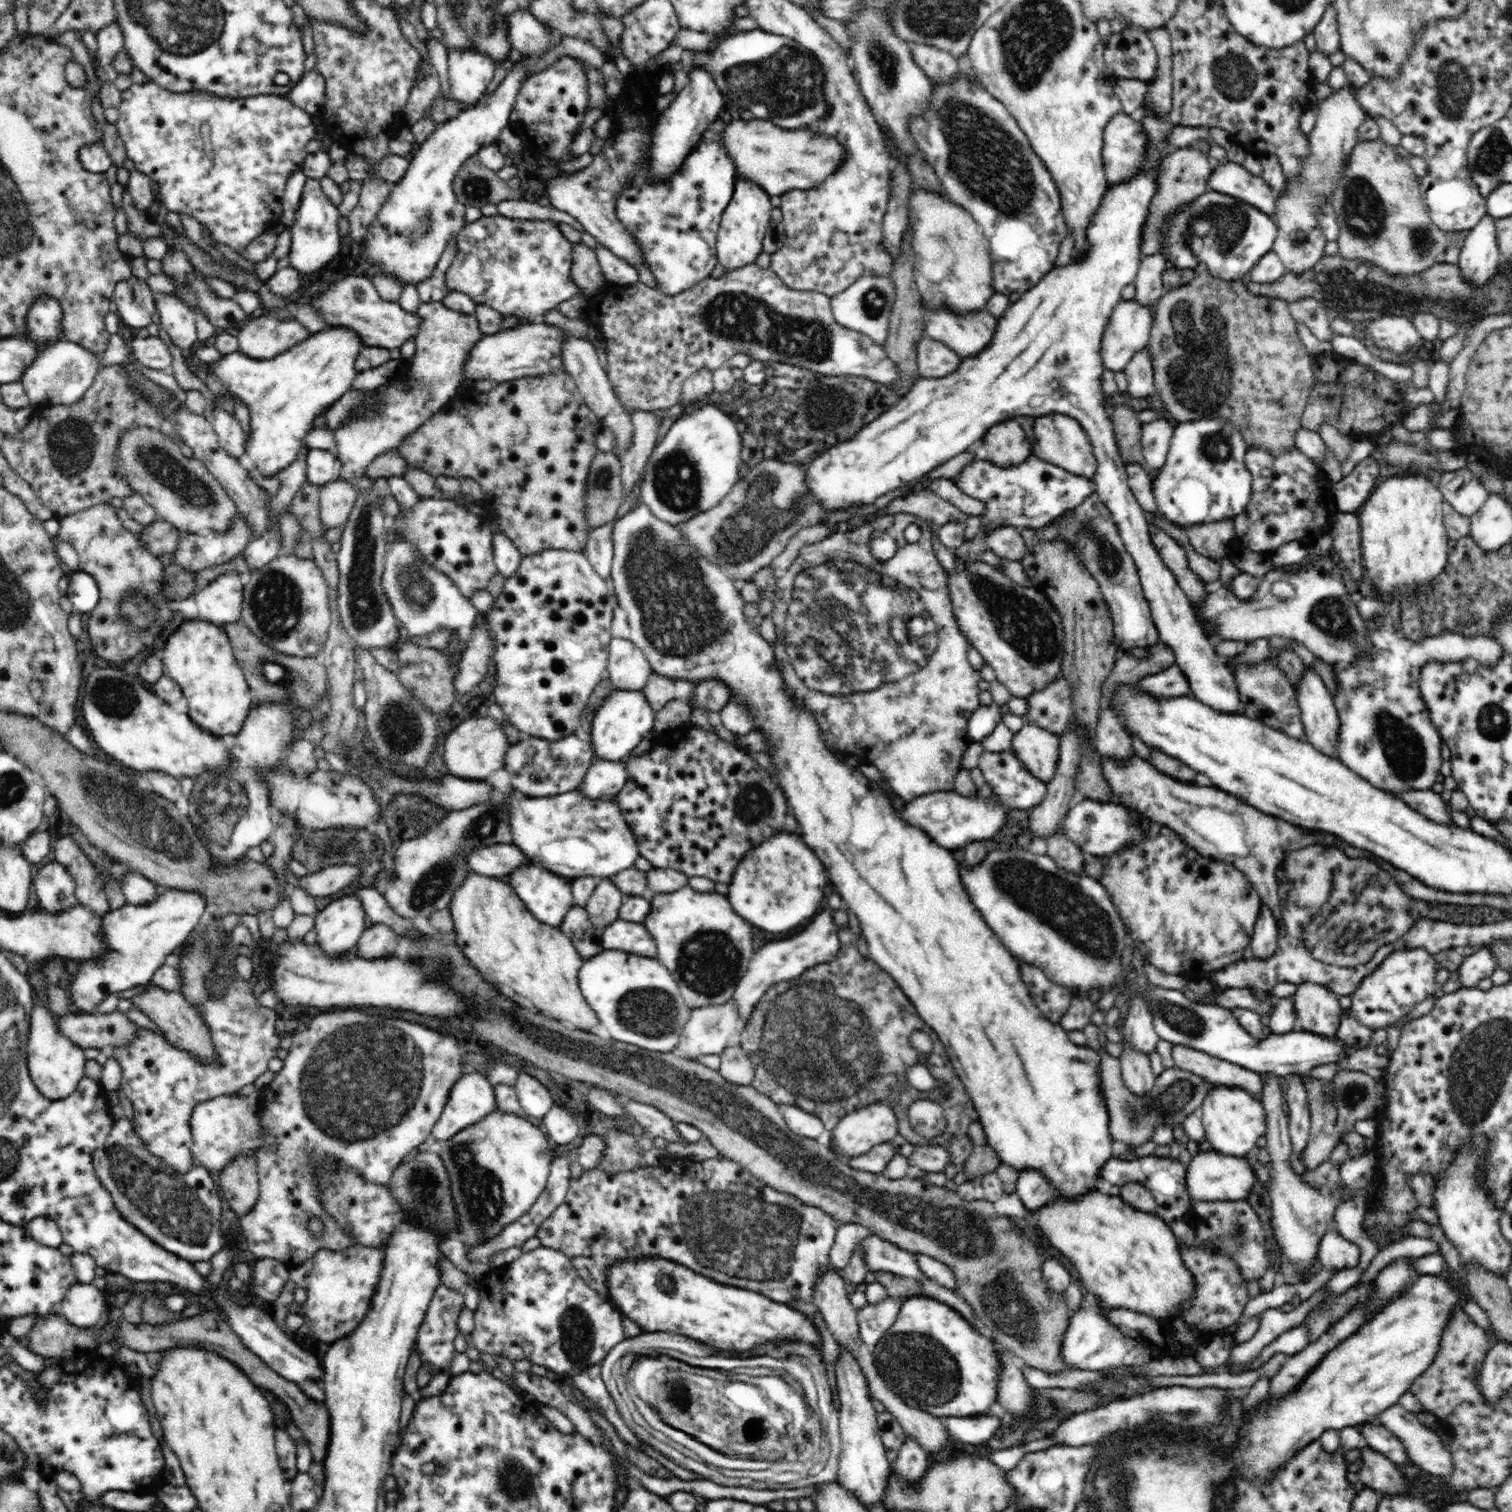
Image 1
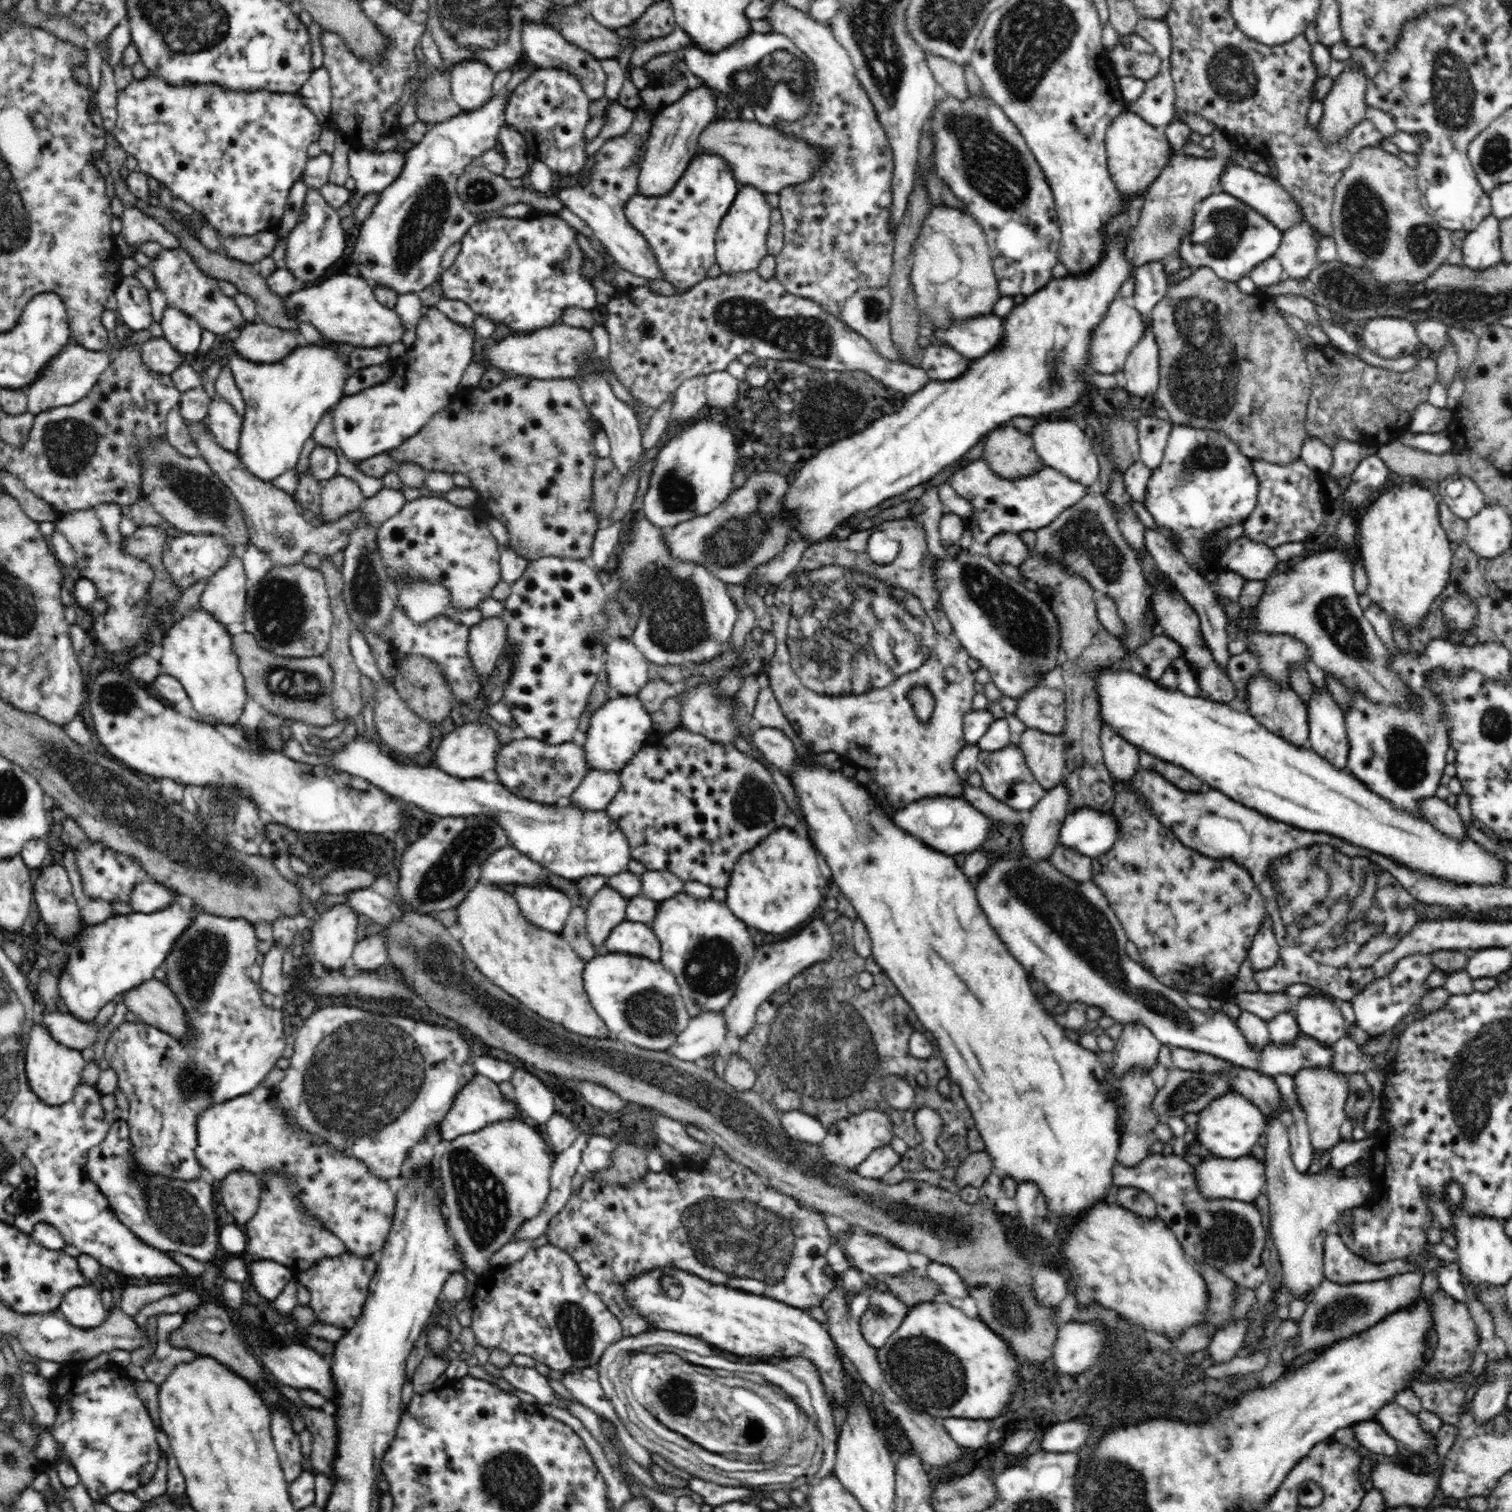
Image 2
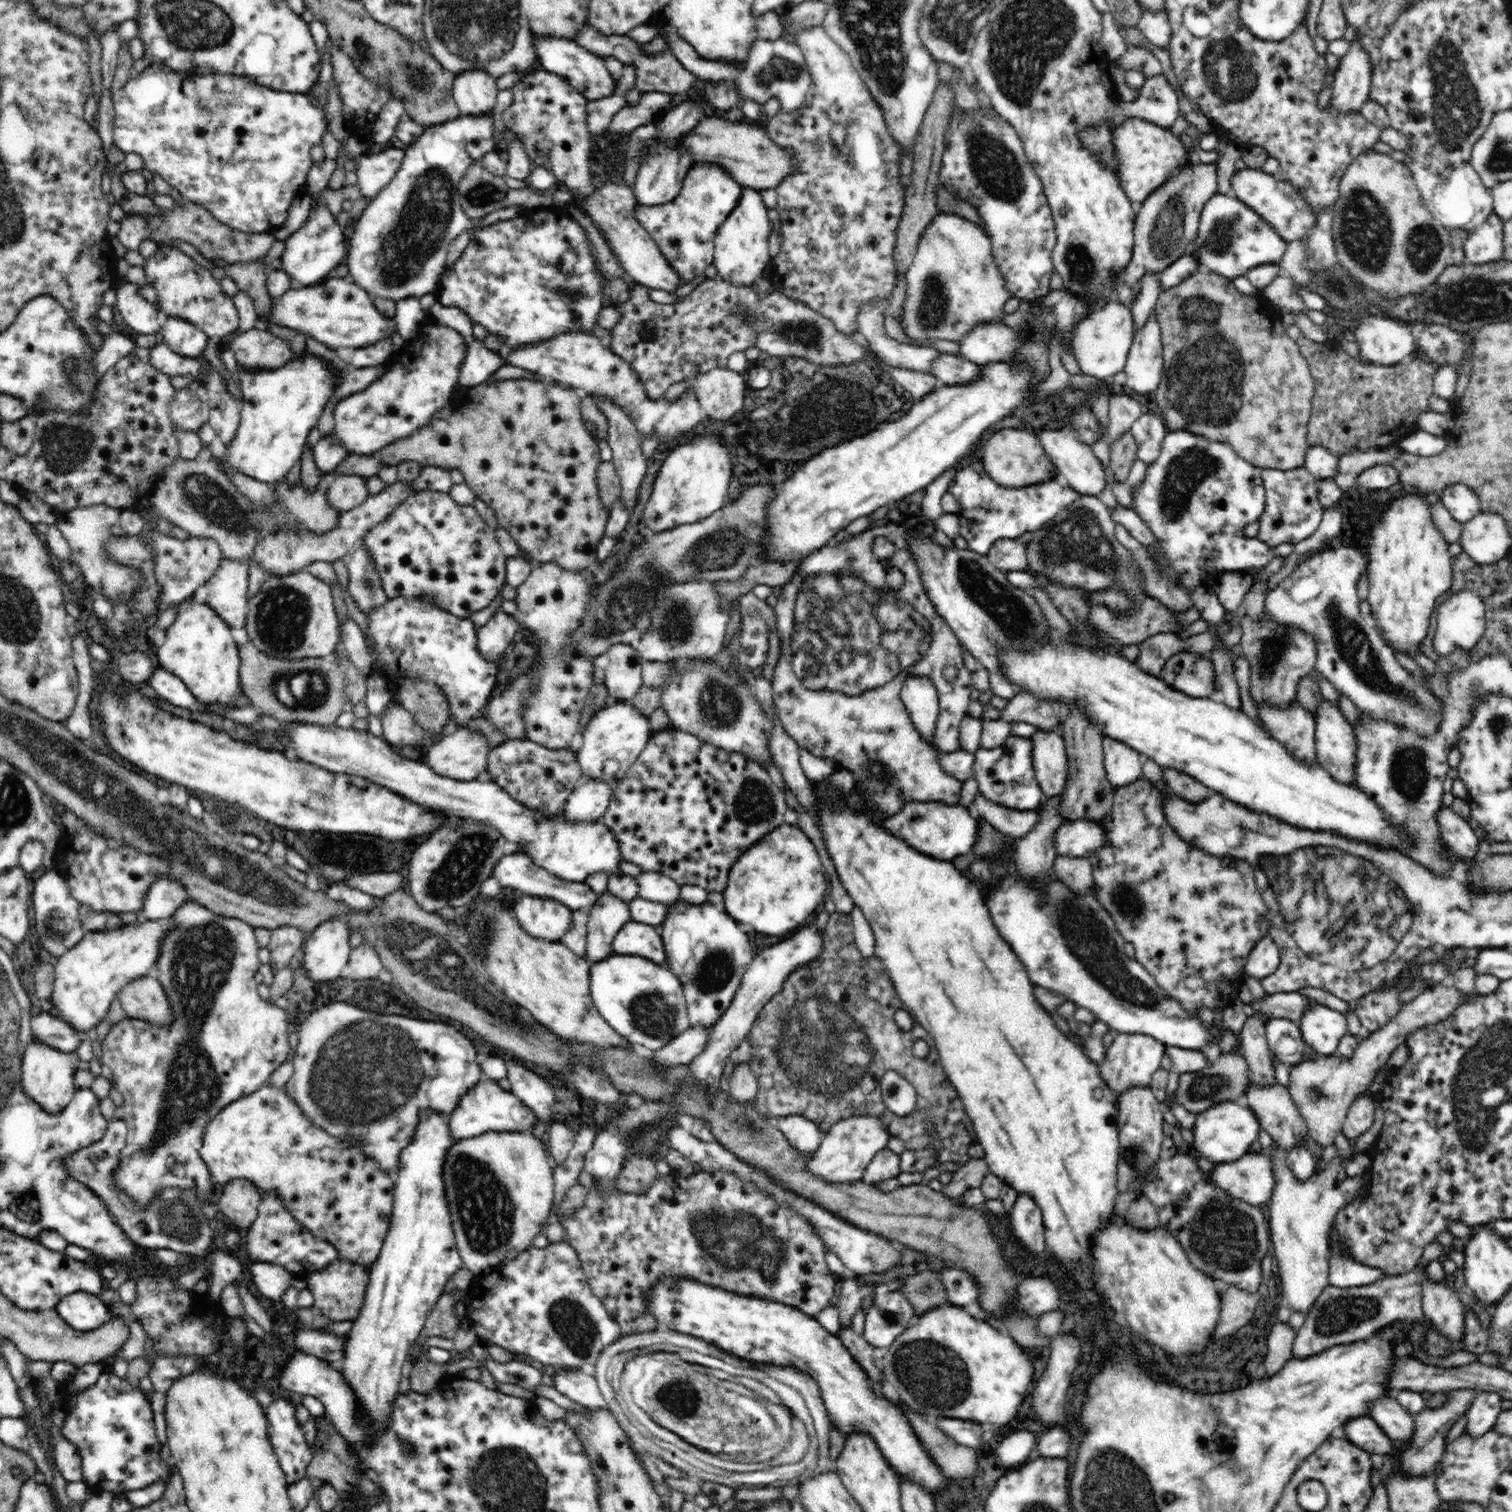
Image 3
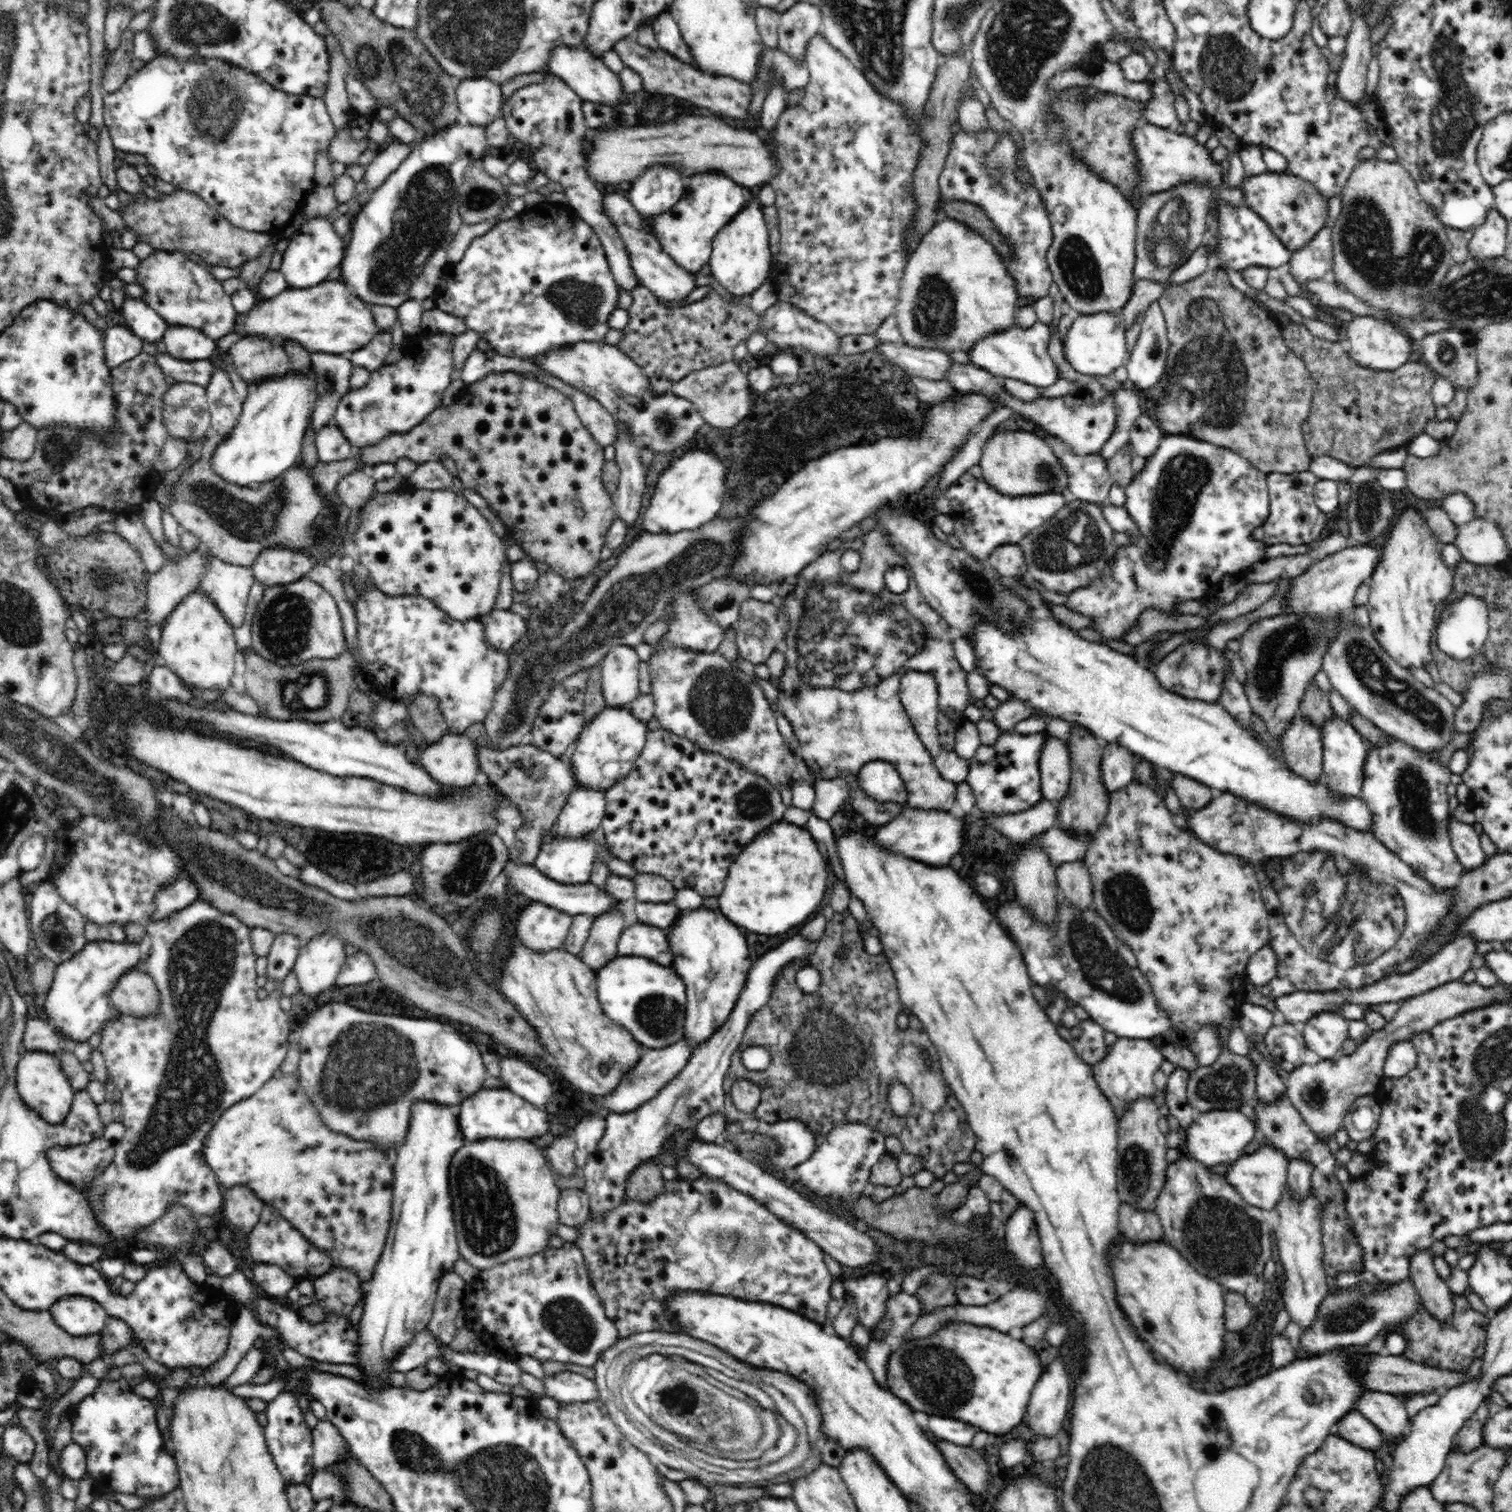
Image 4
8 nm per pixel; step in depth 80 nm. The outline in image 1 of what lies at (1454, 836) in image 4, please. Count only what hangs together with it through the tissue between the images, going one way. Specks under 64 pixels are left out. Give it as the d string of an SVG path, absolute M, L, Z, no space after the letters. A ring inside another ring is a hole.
M1408 788L1397 794L1406 804L1423 814L1426 818L1440 824L1453 824L1452 815L1448 811L1447 802L1440 794L1430 790L1414 790Z

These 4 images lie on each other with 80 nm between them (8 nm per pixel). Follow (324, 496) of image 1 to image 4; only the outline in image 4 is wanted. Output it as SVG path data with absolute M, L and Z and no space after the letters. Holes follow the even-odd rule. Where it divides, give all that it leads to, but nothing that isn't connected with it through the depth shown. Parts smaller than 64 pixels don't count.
M363 471L348 474L336 487L339 500L352 510L359 510L373 496L375 481Z

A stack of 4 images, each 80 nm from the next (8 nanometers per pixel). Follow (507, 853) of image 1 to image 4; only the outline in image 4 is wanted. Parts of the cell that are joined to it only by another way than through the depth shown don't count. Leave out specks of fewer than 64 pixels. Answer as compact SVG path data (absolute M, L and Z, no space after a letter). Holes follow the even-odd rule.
M509 860L503 872L506 876L506 880L514 885L516 892L525 894L528 898L531 898L531 900L541 902L556 910L561 910L570 915L570 917L584 914L596 919L598 916L608 913L608 910L612 910L614 906L619 904L618 899L615 899L605 889L600 889L598 885L592 883L574 885L560 884L555 880L550 880L550 878L540 872L534 864L522 864L521 862L513 864L513 862Z

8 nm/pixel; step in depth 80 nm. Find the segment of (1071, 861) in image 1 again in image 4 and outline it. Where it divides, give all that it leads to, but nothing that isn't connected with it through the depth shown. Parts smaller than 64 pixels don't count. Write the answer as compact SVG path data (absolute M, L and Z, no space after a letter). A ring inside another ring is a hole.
M1080 861L1064 862L1055 870L1057 885L1066 902L1078 910L1086 910L1093 904L1093 886L1089 870Z

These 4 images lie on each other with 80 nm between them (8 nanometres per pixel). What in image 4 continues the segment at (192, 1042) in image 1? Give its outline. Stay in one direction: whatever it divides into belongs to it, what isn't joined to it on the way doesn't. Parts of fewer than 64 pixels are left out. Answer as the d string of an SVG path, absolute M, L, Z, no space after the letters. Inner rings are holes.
M143 968L127 970L124 976L120 976L118 984L110 992L111 1006L117 1008L122 1015L133 1017L148 1017L157 1013L159 1007L160 994L154 980L146 973Z

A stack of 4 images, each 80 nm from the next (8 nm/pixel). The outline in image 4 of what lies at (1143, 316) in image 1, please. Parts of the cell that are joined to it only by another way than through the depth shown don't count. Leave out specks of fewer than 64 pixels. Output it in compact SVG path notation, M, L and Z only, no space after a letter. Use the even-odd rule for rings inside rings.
M1098 312L1080 315L1074 319L1063 342L1063 354L1072 368L1080 374L1112 376L1112 373L1125 364L1129 354L1121 313Z

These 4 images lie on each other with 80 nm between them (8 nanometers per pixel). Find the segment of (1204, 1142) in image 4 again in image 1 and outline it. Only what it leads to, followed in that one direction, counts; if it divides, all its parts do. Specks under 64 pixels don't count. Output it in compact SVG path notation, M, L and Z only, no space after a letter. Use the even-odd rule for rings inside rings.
M1214 1085L1206 1094L1202 1107L1201 1122L1205 1136L1214 1151L1235 1157L1244 1157L1256 1149L1256 1142L1265 1135L1266 1119L1263 1103L1247 1090L1237 1086Z

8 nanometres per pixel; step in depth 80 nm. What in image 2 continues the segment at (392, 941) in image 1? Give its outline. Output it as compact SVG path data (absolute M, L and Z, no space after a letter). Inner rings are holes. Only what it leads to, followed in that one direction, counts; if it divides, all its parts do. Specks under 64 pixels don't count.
M384 933L373 934L357 942L351 958L356 968L364 972L374 972L380 970L384 964L388 964Z

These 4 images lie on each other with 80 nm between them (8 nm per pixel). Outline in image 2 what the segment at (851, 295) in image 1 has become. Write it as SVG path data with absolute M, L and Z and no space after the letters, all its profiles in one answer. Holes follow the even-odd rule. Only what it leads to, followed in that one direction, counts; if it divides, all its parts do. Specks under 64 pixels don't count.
M888 286L882 288L860 288L850 298L840 302L840 314L838 317L845 325L848 325L854 332L861 334L870 341L874 350L886 360L902 363L902 355L898 353L898 347L894 345L890 336L891 326L889 325L889 308L892 299Z

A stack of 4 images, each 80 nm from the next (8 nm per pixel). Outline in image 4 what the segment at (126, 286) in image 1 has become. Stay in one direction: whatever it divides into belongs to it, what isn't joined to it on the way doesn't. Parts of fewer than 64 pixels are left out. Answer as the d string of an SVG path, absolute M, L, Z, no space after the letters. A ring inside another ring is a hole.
M125 296L121 306L121 314L126 325L136 333L144 342L160 342L169 324L141 298Z

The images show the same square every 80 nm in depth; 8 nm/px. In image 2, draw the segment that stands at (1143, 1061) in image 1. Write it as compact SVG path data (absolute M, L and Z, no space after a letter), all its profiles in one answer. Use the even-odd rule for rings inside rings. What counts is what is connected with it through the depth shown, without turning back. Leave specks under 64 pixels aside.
M1133 1069L1126 1072L1124 1078L1118 1082L1119 1092L1123 1096L1123 1115L1119 1120L1121 1127L1121 1137L1119 1140L1119 1151L1117 1154L1117 1163L1120 1166L1130 1168L1136 1166L1138 1162L1142 1162L1144 1158L1150 1156L1150 1146L1154 1144L1154 1129L1158 1126L1160 1120L1156 1117L1154 1109L1152 1109L1152 1100L1156 1096L1156 1086L1152 1082L1149 1075L1150 1071L1142 1071L1142 1069Z

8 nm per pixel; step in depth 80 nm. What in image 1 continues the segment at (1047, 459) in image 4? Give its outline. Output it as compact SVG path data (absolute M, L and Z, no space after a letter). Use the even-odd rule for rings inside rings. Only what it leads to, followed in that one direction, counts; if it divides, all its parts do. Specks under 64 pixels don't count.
M1016 418L994 423L982 440L987 461L1000 468L1022 465L1033 455L1033 446Z

